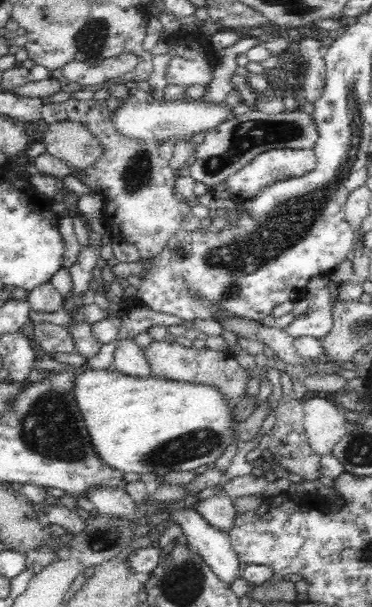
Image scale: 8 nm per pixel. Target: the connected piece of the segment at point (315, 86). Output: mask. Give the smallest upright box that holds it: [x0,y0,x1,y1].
[299,38,327,104]

